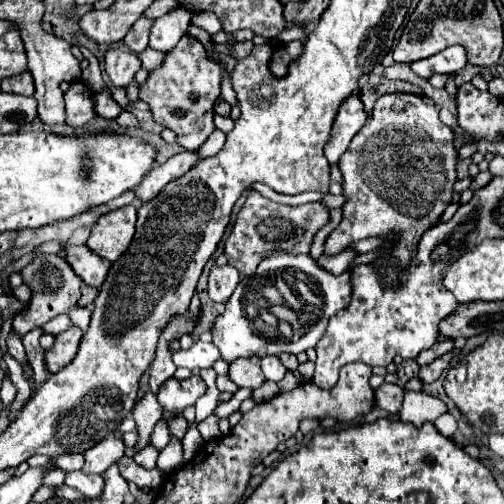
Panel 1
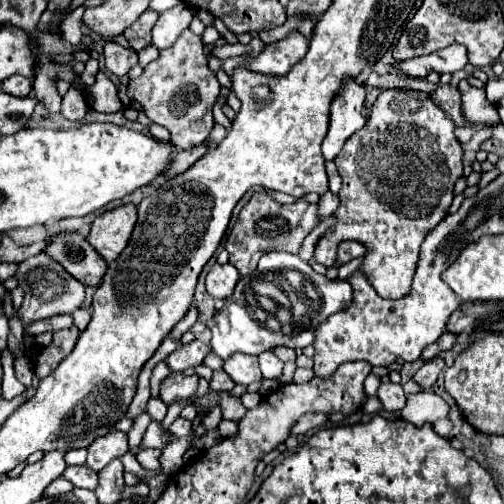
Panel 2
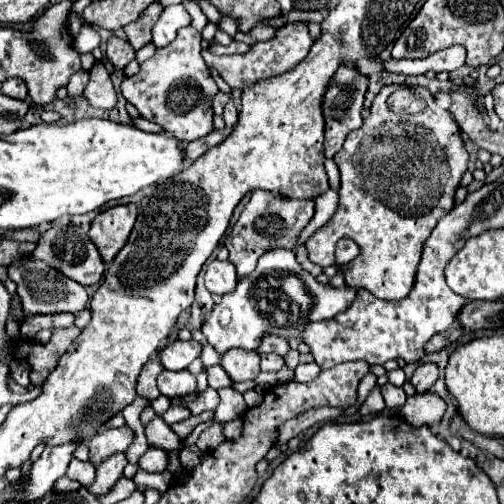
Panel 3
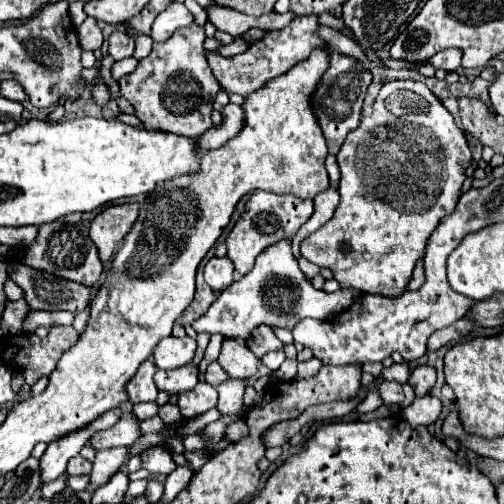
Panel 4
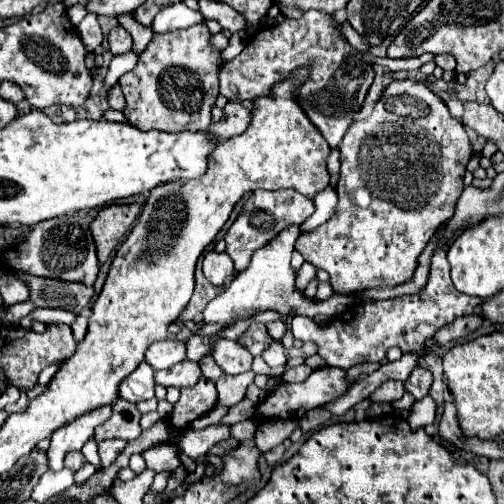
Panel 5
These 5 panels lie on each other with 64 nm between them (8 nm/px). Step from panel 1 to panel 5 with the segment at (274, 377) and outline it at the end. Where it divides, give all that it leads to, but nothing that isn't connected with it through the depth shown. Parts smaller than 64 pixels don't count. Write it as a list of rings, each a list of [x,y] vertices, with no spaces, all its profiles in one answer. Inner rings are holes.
[[[272,340],[272,344],[268,344],[268,348],[264,350],[262,356],[270,368],[280,370],[286,364],[286,352],[284,352],[284,346],[280,340]]]

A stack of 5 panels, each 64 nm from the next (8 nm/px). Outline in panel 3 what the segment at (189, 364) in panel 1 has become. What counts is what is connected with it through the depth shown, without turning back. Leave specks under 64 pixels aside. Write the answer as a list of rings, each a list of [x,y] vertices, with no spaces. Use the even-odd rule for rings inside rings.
[[[174,340],[160,350],[160,364],[166,370],[184,370],[196,356],[200,356],[200,352],[202,346],[196,340]]]

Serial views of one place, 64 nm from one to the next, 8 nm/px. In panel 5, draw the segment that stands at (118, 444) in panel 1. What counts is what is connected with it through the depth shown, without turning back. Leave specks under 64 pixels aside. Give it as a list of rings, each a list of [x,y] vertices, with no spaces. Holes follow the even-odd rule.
[[[116,400],[112,404],[112,416],[100,424],[96,428],[96,440],[112,440],[112,438],[122,438],[126,442],[134,440],[140,436],[142,428],[140,428],[140,412],[136,408],[136,404],[132,402],[124,402],[124,400]]]

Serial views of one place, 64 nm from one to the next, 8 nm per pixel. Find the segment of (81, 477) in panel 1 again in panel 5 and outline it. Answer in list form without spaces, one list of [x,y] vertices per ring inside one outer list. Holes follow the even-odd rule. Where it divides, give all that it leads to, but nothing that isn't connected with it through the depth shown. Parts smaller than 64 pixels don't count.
[[[66,452],[66,458],[64,458],[64,466],[68,466],[68,468],[72,468],[74,472],[76,470],[80,470],[82,466],[84,466],[84,456],[82,456],[82,452]]]

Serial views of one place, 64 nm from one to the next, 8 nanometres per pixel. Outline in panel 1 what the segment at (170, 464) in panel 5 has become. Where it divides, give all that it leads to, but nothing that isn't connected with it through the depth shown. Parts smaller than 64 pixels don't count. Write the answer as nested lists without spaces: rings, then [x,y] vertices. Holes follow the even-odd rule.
[[[146,446],[146,448],[142,448],[142,450],[138,450],[136,454],[134,454],[134,460],[140,464],[140,466],[144,466],[144,468],[156,468],[156,458],[158,458],[158,450],[154,450],[154,446]]]

